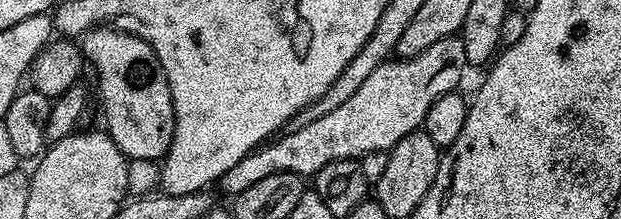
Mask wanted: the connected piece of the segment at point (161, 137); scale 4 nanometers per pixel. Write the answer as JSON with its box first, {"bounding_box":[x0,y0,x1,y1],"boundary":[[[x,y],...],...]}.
{"bounding_box":[82,25,175,160],"boundary":[[[96,25],[82,36],[82,58],[99,70],[99,99],[107,118],[105,130],[128,160],[162,160],[175,132],[173,97],[157,53],[141,37],[110,25]]]}

